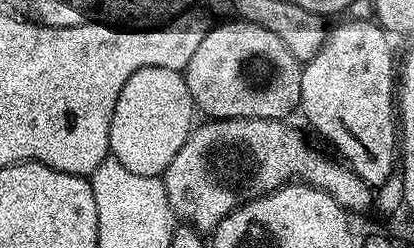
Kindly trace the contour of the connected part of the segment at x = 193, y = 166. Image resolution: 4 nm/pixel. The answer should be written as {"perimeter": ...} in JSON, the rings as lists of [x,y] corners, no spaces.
{"perimeter":[[[219,118],[205,120],[202,126],[201,123],[194,125],[183,148],[175,152],[175,160],[171,160],[163,175],[167,200],[174,215],[197,230],[212,232],[232,210],[238,210],[253,198],[261,198],[272,190],[293,183],[308,184],[316,190],[327,192],[327,196],[334,198],[350,215],[361,214],[368,206],[370,209],[375,202],[371,187],[344,161],[336,157],[328,158],[323,151],[316,150],[289,124],[280,118]]]}

